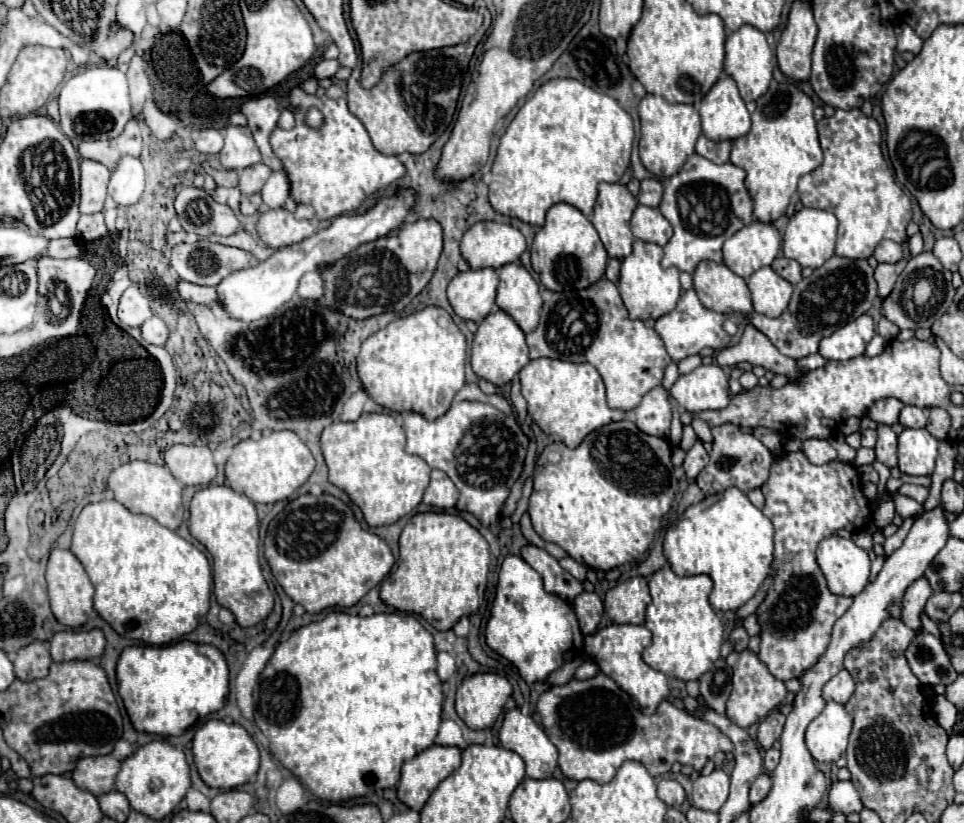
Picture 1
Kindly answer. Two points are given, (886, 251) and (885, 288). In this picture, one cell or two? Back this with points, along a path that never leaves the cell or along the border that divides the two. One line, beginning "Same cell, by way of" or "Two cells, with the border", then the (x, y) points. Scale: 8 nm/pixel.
Two cells, with the border (878, 263), (896, 264), (902, 262), (904, 258), (904, 250), (901, 244)

